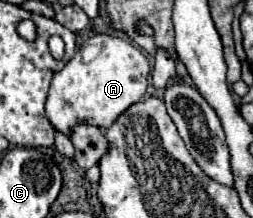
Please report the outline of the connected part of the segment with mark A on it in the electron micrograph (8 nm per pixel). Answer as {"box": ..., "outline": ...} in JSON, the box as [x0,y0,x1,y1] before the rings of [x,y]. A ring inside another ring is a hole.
{"box":[47,35,149,135],"outline":[[[95,35],[87,39],[75,57],[59,71],[49,89],[47,97],[47,119],[55,131],[71,135],[75,125],[99,125],[111,127],[117,117],[127,111],[133,103],[139,103],[145,95],[149,79],[149,61],[147,57],[131,43],[111,37]]]}

